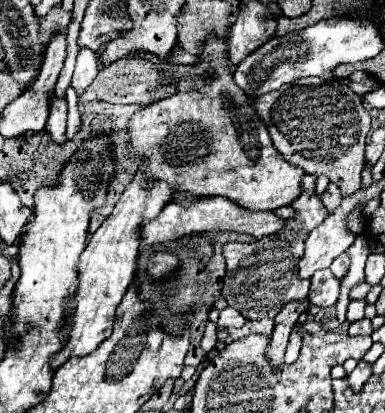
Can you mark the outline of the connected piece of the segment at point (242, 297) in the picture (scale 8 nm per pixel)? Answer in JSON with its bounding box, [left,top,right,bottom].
[222,175,328,321]

